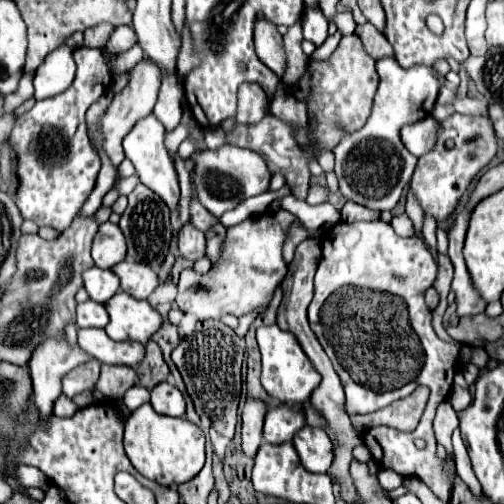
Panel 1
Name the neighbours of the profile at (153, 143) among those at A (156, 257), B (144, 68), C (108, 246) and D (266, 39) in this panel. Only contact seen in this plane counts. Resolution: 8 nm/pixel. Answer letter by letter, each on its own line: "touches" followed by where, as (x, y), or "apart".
A: touches (157, 194)
B: touches (128, 132)
C: apart
D: apart

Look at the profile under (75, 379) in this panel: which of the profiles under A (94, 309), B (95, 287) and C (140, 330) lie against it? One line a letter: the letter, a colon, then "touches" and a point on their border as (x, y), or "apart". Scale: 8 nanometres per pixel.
A: apart
B: apart
C: apart

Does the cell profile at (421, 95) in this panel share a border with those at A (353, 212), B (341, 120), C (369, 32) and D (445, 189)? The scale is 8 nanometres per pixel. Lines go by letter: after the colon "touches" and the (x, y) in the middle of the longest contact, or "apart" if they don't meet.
A: touches (362, 205)
B: touches (370, 112)
C: touches (384, 57)
D: touches (412, 173)

